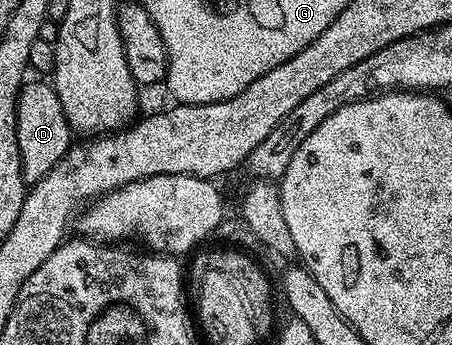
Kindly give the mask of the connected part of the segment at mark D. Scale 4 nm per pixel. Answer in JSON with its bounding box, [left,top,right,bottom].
[18,81,72,184]

